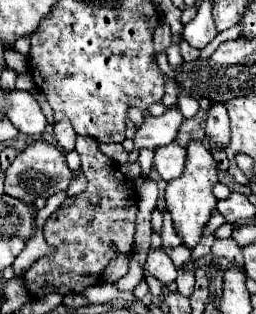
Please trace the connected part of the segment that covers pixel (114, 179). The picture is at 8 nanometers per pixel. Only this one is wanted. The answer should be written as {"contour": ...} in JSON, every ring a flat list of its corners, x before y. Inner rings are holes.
{"contour":[[78,136,76,152,82,158,82,172,88,186,82,194,62,204,44,224,44,240,52,252,50,256,38,258,22,276,26,290,36,298,50,292,58,292,62,296,68,292,82,292,86,286,100,280,102,270,114,258,114,250,132,252,134,246,138,202,132,186,126,186,130,182,118,170,118,164,98,150,94,138]]}

